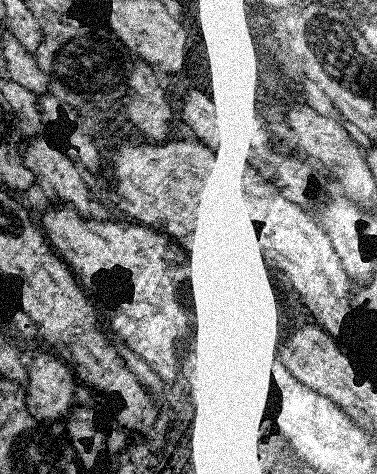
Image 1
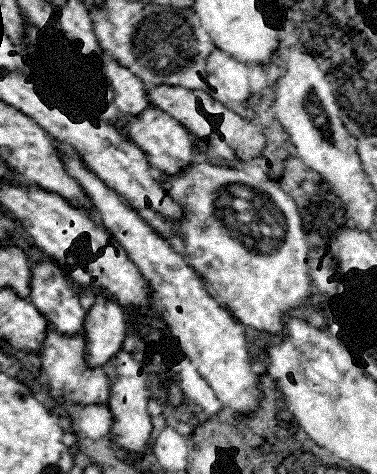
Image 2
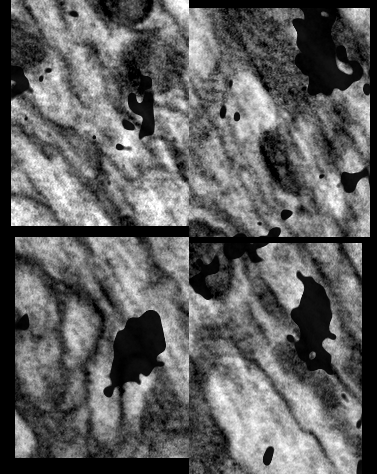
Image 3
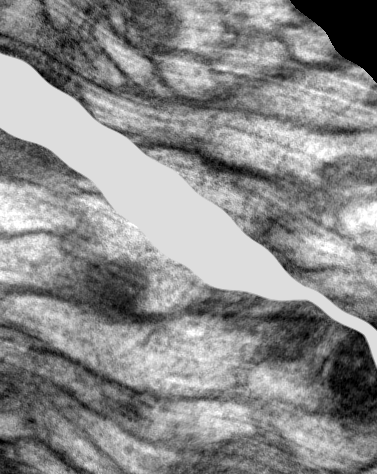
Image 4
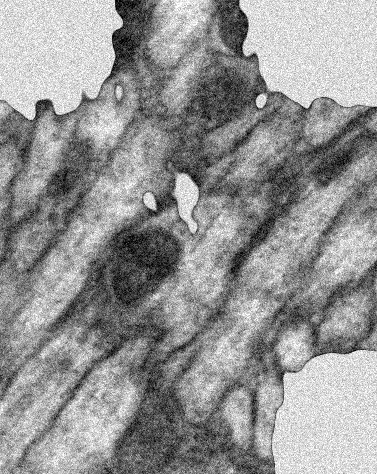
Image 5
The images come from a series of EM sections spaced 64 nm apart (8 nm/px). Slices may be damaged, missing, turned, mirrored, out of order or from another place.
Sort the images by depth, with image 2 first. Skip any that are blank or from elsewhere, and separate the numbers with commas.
2, 3, 5, 4, 1

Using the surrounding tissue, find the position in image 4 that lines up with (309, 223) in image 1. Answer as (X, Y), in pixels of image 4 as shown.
(121, 380)

